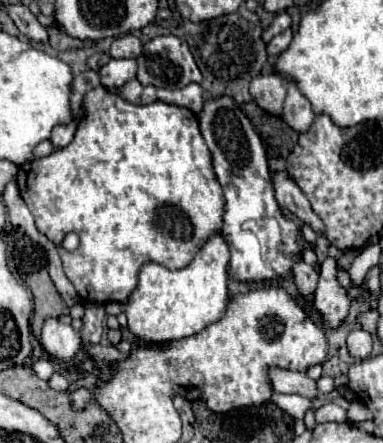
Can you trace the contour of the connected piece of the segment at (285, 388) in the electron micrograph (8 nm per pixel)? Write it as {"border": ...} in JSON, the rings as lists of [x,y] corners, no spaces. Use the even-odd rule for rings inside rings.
{"border":[[[268,368],[266,372],[270,386],[276,392],[284,392],[284,394],[300,394],[306,398],[316,398],[318,390],[316,390],[316,382],[312,378],[308,378],[304,372],[294,372],[294,370],[284,370],[284,368]]]}

